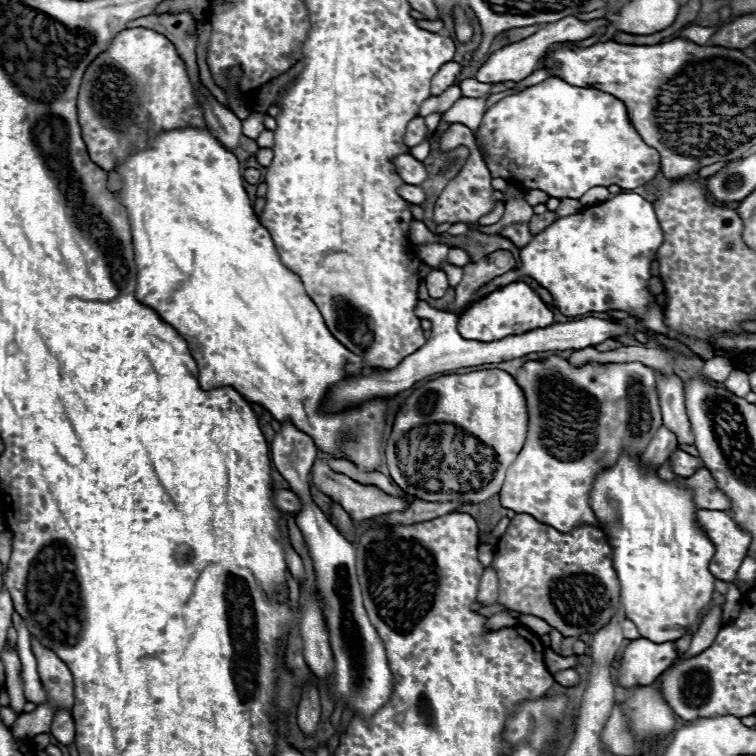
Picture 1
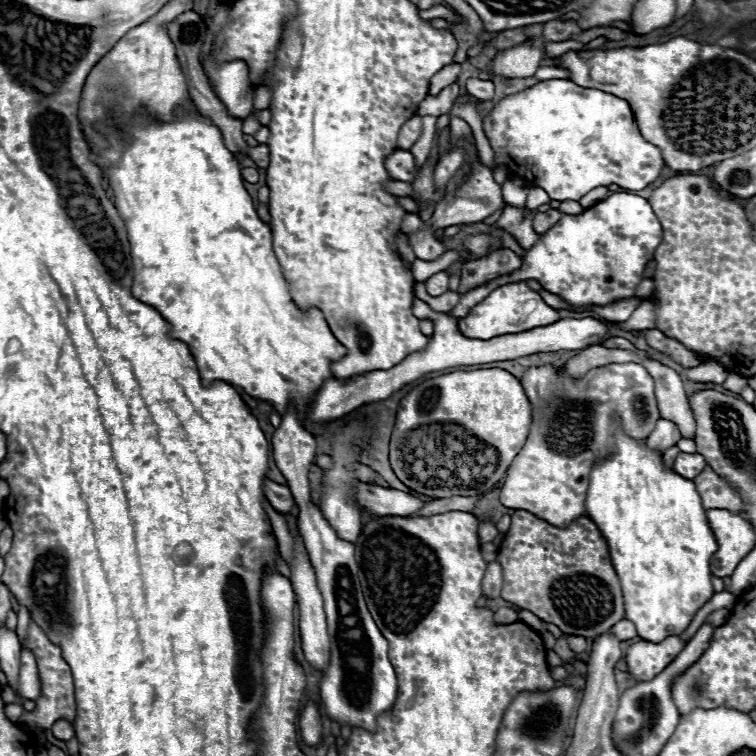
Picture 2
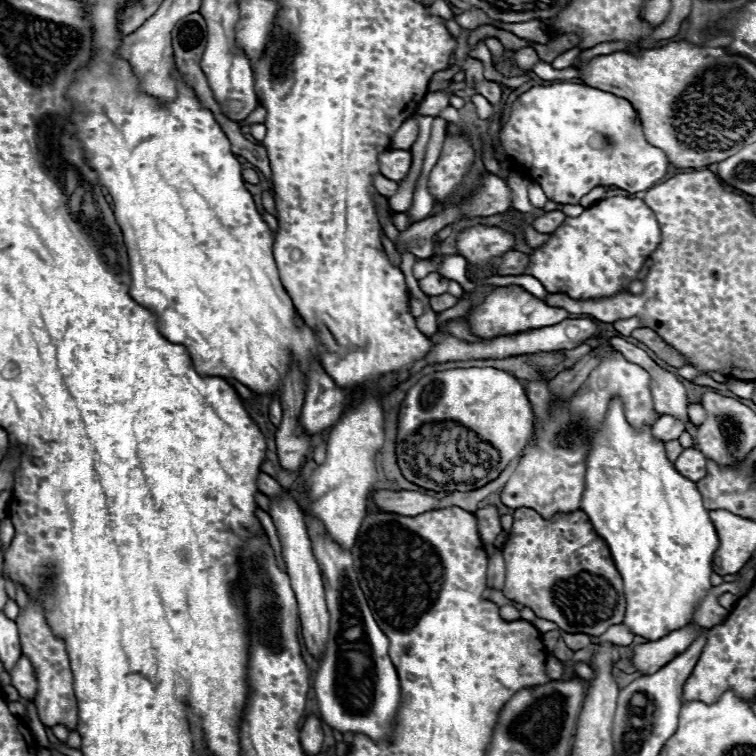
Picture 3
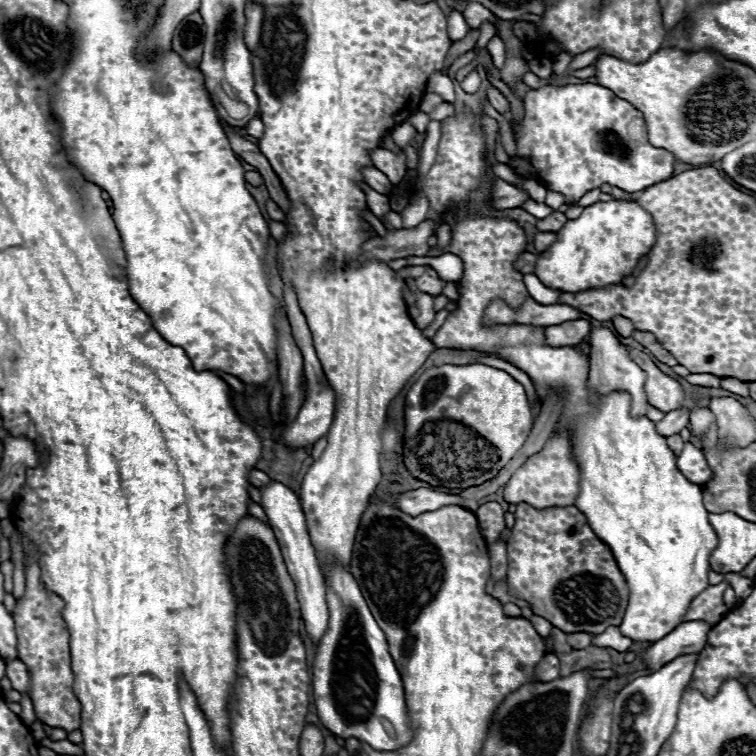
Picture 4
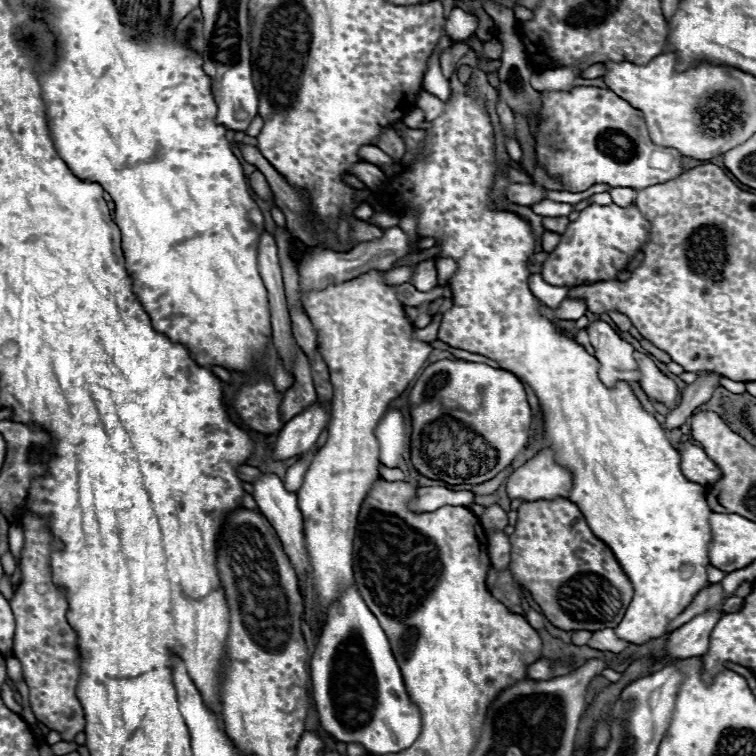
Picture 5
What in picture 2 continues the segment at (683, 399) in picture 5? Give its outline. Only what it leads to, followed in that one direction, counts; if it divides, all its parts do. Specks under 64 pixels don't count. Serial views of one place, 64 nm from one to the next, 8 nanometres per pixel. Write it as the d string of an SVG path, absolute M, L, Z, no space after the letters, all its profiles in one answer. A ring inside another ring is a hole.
M660 418L656 428L652 430L652 434L648 436L648 446L664 452L668 446L674 446L678 440L680 440L680 430L674 422L666 420L666 418Z

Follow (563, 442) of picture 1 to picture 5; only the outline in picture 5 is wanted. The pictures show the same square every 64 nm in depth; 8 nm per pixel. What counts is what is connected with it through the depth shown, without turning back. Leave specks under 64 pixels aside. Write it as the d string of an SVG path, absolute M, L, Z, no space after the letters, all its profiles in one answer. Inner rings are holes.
M596 320L586 330L590 336L590 344L596 350L594 356L600 362L598 376L606 386L614 386L616 380L632 382L640 378L636 362L632 358L634 346L626 342L608 322ZM548 448L516 468L506 482L510 498L524 498L528 502L552 500L556 496L568 498L570 488L572 478L568 470L554 462L554 454Z

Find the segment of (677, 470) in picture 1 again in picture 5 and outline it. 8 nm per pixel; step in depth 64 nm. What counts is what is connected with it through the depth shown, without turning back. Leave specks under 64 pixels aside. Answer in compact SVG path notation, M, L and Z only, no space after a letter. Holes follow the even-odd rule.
M686 444L686 450L682 452L682 472L690 482L702 486L714 486L722 478L720 468L708 458L708 454L692 444Z

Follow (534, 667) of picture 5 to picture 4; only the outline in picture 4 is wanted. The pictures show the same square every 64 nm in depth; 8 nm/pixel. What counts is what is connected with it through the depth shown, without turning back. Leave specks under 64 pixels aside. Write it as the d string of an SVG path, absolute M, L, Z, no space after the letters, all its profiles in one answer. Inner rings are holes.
M546 654L542 658L542 662L536 666L536 678L540 682L550 682L550 680L556 680L560 674L558 674L558 658L554 654Z

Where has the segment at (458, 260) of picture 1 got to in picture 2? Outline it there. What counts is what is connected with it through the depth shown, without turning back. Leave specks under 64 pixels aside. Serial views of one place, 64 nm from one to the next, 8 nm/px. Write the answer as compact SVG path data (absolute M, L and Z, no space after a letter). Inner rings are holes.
M444 252L440 258L436 258L436 260L416 260L414 262L414 280L416 282L424 282L424 280L428 280L432 274L436 274L436 272L442 272L442 270L446 270L452 262L456 262L458 258L462 258L462 254L458 254L458 252Z

